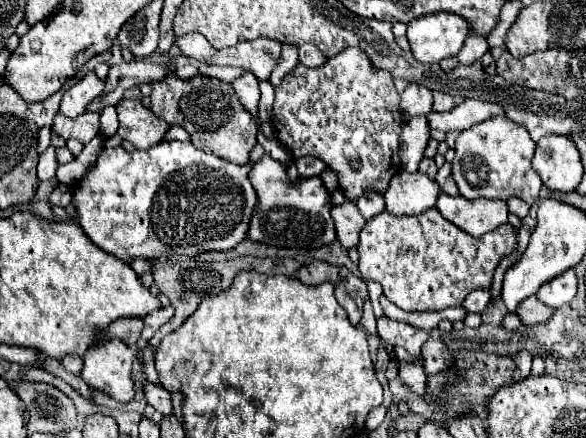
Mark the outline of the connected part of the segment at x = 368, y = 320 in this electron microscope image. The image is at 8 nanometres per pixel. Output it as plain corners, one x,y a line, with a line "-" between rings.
369,299
364,303
363,313
364,314
362,316
362,321
360,321
360,325
362,325
368,333
378,335
378,333
376,333
376,317
374,317
372,304

